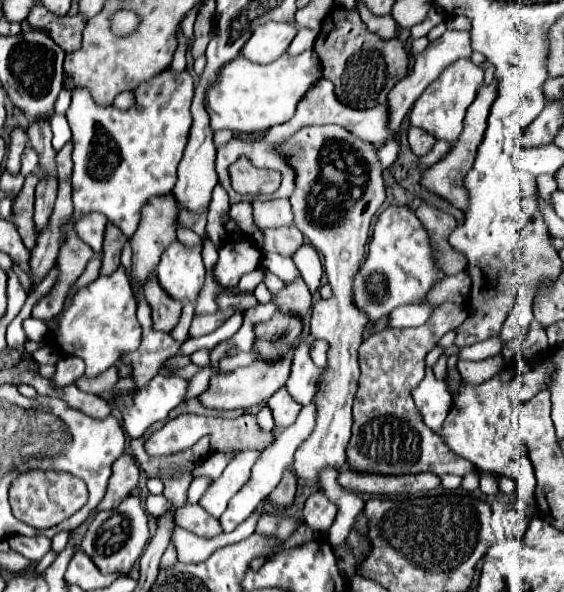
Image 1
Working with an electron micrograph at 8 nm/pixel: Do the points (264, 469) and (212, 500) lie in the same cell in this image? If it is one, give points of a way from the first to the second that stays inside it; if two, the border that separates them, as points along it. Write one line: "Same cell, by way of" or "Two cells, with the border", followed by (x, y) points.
Two cells, with the border (219, 520), (228, 508), (230, 499), (247, 483), (247, 480), (250, 480), (252, 467), (260, 458), (262, 449)

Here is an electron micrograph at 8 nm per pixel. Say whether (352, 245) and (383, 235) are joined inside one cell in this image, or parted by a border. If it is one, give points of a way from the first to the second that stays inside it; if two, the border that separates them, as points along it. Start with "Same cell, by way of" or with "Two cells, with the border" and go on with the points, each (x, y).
Two cells, with the border (371, 320), (354, 305), (352, 291), (355, 276), (357, 276), (358, 271), (361, 269), (366, 256), (366, 246), (372, 230)

